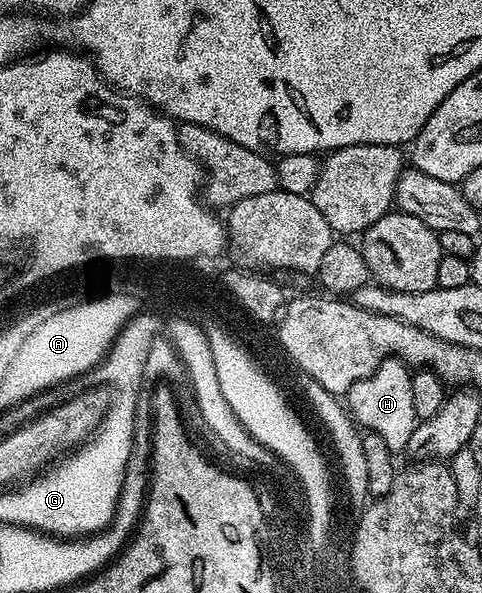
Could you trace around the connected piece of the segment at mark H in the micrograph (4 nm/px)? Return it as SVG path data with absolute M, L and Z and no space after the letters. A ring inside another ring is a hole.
M393 356L383 360L376 372L372 372L372 376L352 384L352 388L345 392L344 405L351 419L363 431L382 437L391 452L405 451L408 440L412 440L412 432L420 421L416 416L416 408L412 408L411 367L401 358Z

